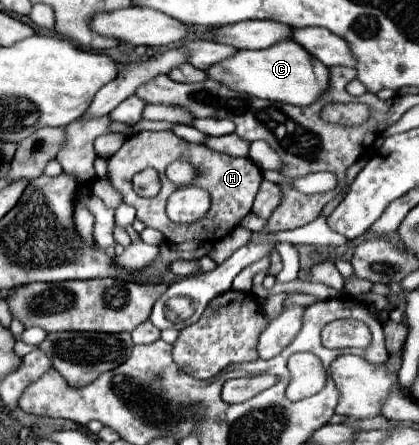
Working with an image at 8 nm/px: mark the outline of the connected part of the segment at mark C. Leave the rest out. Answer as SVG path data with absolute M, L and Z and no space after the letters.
M286 40L266 50L240 50L238 56L222 60L222 64L210 68L208 78L250 96L294 106L310 106L326 94L326 88L330 86L330 68L308 54L298 42Z

